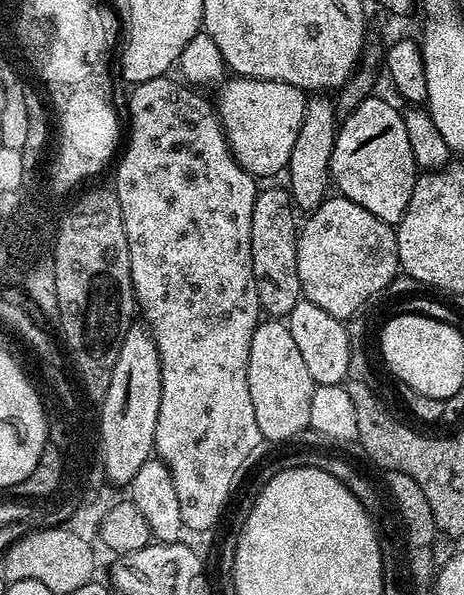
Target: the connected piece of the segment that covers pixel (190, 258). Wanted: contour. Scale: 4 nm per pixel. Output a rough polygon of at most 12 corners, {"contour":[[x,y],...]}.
{"contour":[[129,94],[115,193],[153,449],[209,529],[263,446],[259,182],[214,103]]}

